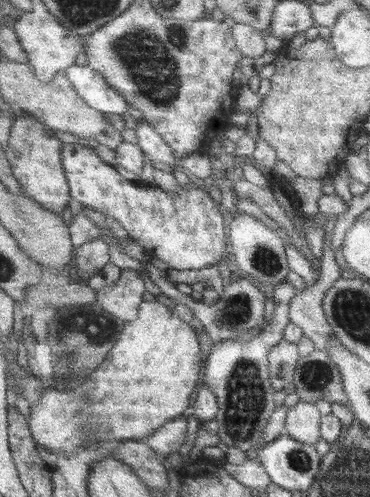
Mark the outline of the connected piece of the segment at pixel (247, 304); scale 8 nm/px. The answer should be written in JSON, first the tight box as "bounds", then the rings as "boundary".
{"bounds":[144,262,267,344],"boundary":[[[146,262],[144,265],[146,271],[149,273],[150,279],[158,286],[165,297],[173,300],[177,304],[181,303],[190,309],[193,318],[199,321],[206,331],[207,337],[211,339],[213,344],[221,341],[231,341],[232,339],[246,339],[251,329],[254,331],[257,329],[260,330],[267,323],[265,320],[266,294],[260,291],[260,285],[255,283],[250,277],[240,275],[237,281],[224,285],[224,293],[219,301],[213,305],[207,305],[202,301],[195,301],[191,295],[181,293],[176,287],[176,284],[169,281],[167,269],[159,269],[159,267],[153,267],[151,263]]]}

